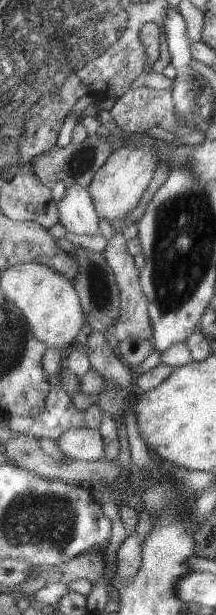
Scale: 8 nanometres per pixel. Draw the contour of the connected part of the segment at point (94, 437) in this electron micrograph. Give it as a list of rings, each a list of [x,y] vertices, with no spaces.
[[[72,429],[57,444],[66,457],[85,461],[97,461],[106,456],[106,440],[100,429]]]

